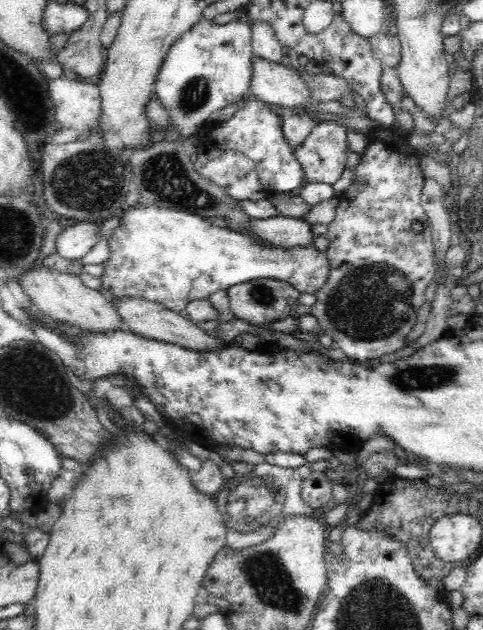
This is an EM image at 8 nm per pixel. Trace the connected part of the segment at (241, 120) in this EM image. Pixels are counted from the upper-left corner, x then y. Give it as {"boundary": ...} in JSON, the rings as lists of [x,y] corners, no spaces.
{"boundary":[[[245,95],[239,102],[239,112],[229,120],[219,122],[211,132],[211,140],[217,148],[237,151],[253,160],[264,192],[296,193],[304,184],[303,169],[284,138],[281,117],[275,116],[269,104],[259,102],[255,96]]]}

